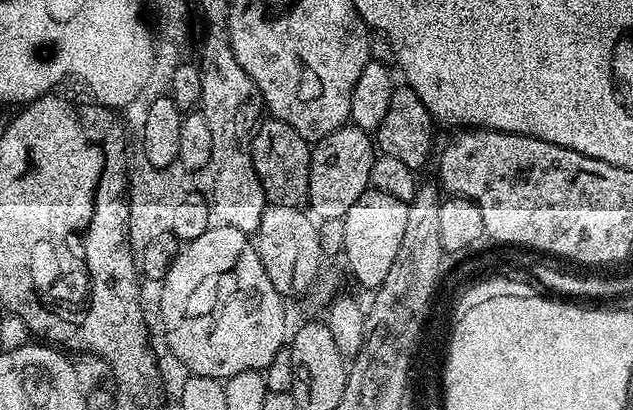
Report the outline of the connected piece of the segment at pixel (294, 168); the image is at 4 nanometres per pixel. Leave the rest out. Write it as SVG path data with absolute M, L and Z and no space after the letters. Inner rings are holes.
M267 117L255 129L254 143L250 146L250 151L256 176L264 188L264 196L269 205L302 208L309 203L311 149L311 143L302 138L296 128L284 124L279 118Z

